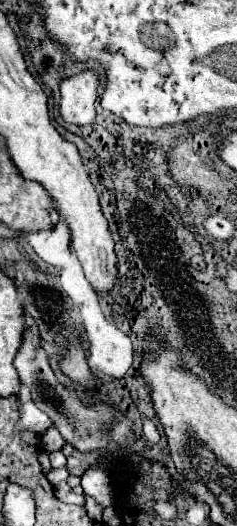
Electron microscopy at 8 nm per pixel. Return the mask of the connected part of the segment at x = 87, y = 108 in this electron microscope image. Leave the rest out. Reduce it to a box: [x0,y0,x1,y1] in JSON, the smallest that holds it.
[60,70,98,124]

